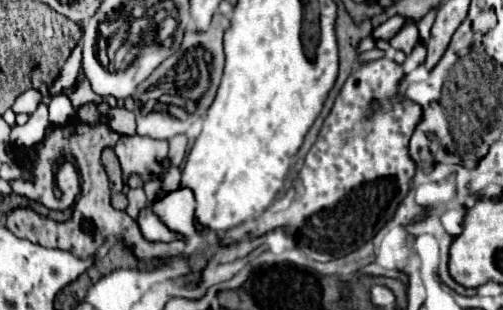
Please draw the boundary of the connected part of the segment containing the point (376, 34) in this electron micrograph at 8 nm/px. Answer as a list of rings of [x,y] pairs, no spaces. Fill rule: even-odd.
[[[393,16],[393,18],[389,18],[387,22],[383,22],[381,26],[377,26],[375,30],[373,30],[373,38],[375,40],[391,40],[397,32],[399,32],[399,28],[405,24],[405,18],[403,16]]]

